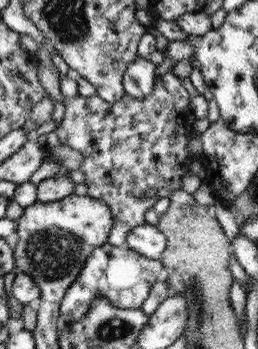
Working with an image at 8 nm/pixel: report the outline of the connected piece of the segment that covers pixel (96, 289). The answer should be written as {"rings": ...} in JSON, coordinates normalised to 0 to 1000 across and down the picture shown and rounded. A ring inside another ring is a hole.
{"rings":[[[407,696],[353,722],[345,739],[264,825],[233,877],[233,911],[244,926],[314,917],[349,891],[372,851],[407,851],[457,885],[543,885],[574,857],[589,819],[636,788],[620,745],[570,742],[558,731],[500,713],[488,702],[442,705]]]}

